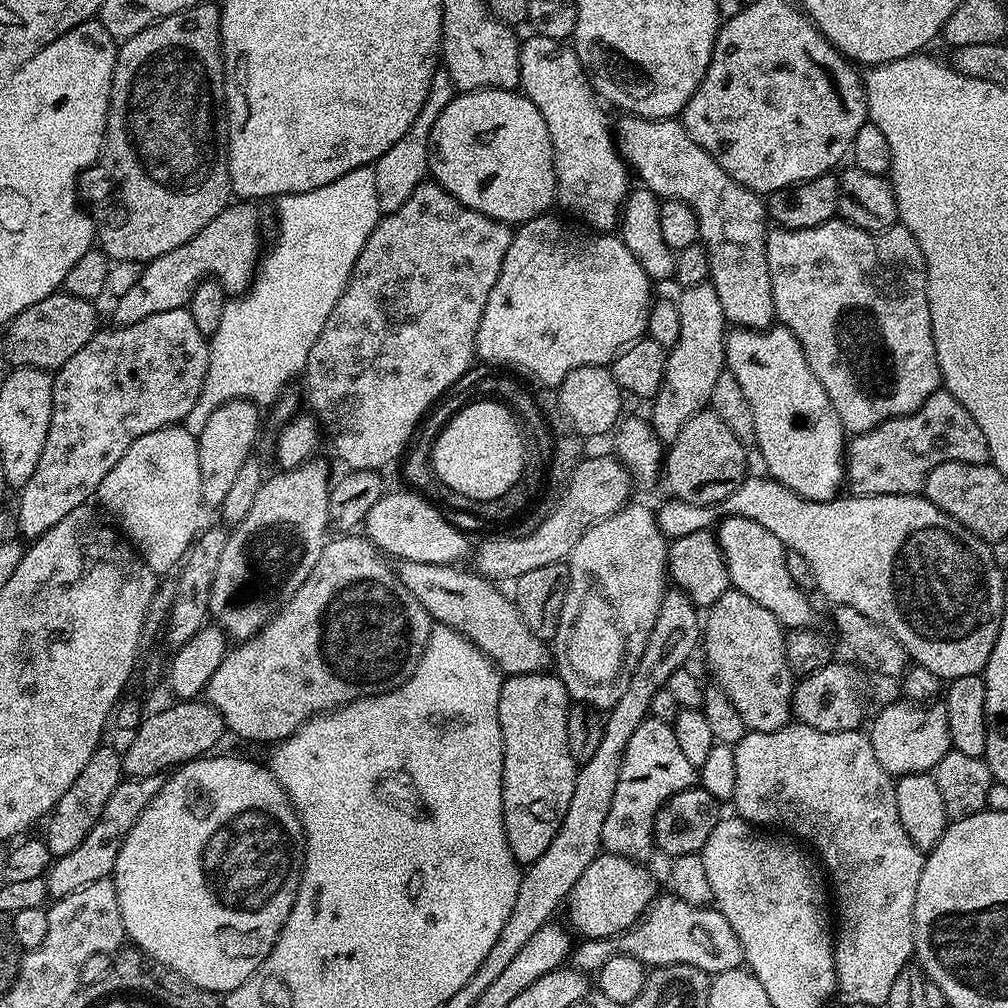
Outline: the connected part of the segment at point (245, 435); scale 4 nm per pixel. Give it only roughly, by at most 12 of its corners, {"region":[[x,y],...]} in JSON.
{"region":[[225,400],[198,429],[200,499],[212,510],[253,455],[261,409]]}

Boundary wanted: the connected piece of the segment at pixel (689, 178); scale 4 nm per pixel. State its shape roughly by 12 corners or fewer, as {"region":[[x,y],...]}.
{"region":[[621,115],[639,183],[685,200],[729,325],[776,320],[766,204],[679,119]]}

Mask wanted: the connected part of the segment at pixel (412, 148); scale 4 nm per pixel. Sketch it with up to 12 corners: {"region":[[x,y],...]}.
{"region":[[437,67],[410,130],[373,165],[381,213],[427,177],[430,131],[457,90]]}

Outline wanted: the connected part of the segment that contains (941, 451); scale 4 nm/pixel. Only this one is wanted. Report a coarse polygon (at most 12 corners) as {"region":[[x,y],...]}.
{"region":[[943,390],[846,444],[853,496],[923,493],[942,462],[987,464]]}

